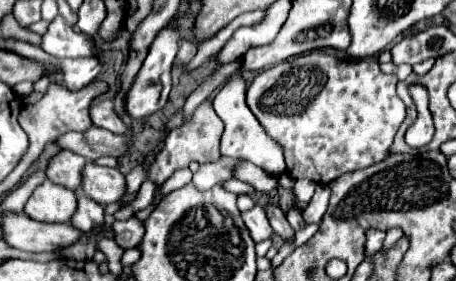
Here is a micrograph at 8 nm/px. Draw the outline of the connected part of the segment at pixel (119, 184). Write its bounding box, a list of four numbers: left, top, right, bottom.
[82,162,124,204]

